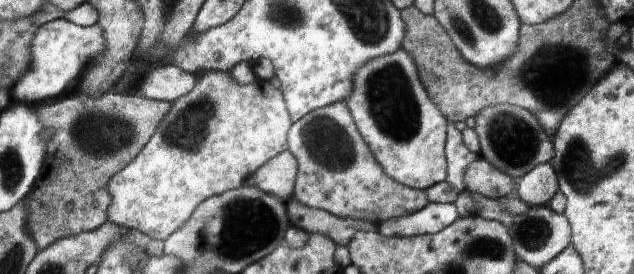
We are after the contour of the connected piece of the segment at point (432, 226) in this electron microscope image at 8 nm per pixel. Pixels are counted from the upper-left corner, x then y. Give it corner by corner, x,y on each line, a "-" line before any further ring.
428,202
414,213
392,218
383,225
382,229
390,236
435,234
448,227
459,216
455,204

